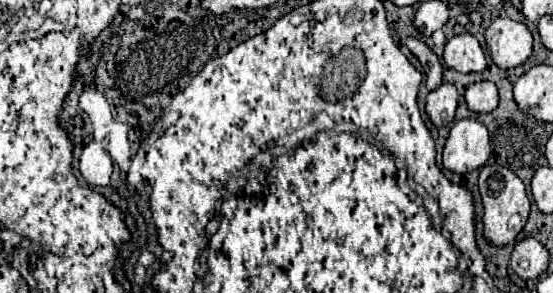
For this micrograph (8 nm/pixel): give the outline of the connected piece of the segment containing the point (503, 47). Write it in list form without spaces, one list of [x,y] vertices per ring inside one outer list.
[[[497,18],[485,30],[485,42],[491,60],[503,70],[521,66],[531,56],[533,48],[531,32],[525,28],[525,24],[511,18]]]

